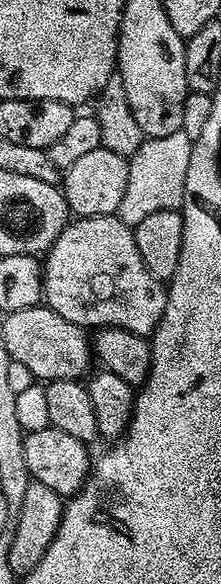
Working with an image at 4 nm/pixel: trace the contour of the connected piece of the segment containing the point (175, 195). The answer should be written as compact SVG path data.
M181 132L164 133L160 137L147 138L141 143L138 151L134 151L134 155L128 158L126 192L122 194L122 203L115 212L122 223L134 227L142 223L142 219L154 215L154 211L170 211L183 206L192 143Z

